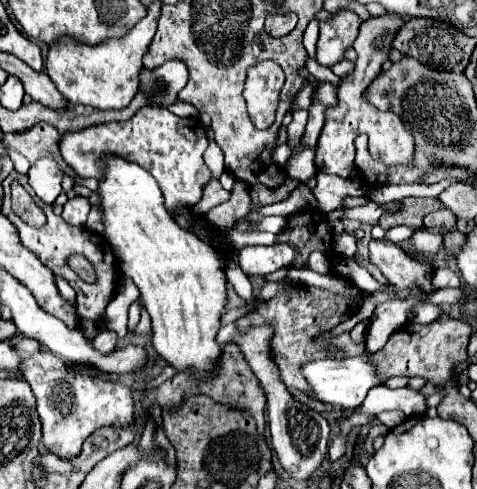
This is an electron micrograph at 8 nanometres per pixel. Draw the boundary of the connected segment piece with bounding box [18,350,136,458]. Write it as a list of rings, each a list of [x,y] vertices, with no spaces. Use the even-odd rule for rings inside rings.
[[[36,352],[32,358],[24,360],[18,370],[32,386],[32,392],[38,400],[38,416],[42,420],[42,444],[48,452],[60,458],[74,458],[76,454],[80,454],[84,440],[94,430],[104,426],[124,428],[136,420],[134,398],[128,386],[110,382],[100,376],[80,376],[70,364],[66,364],[52,352]],[[68,374],[74,376],[70,376],[68,380]]]

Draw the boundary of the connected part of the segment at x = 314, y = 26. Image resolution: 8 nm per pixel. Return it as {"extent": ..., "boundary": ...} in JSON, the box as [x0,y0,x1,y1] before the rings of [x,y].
{"extent":[303,19,319,60],"boundary":[[[313,19],[307,26],[304,37],[303,45],[306,48],[309,57],[316,60],[316,44],[319,37],[319,21]]]}

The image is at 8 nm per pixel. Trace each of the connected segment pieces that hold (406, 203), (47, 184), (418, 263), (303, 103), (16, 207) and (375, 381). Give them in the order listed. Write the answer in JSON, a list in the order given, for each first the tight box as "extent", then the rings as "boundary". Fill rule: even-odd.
[{"extent":[380,198,442,228],"boundary":[[[404,198],[402,208],[394,214],[384,214],[380,218],[382,228],[392,228],[398,224],[406,224],[410,228],[418,228],[422,224],[422,218],[434,210],[442,210],[440,202],[436,198]]]},{"extent":[28,158,62,204],"boundary":[[[40,158],[28,172],[28,182],[34,188],[36,196],[46,202],[54,204],[58,194],[62,192],[62,170],[56,160],[52,158]]]},{"extent":[370,240,436,292],"boundary":[[[370,240],[370,262],[376,264],[382,274],[388,278],[390,284],[404,290],[424,290],[434,292],[436,286],[432,284],[434,266],[430,262],[418,260],[404,252],[398,244],[388,240]]]},{"extent":[294,84,313,109],"boundary":[[[306,84],[298,96],[296,96],[296,102],[294,102],[294,108],[308,109],[312,102],[313,86],[312,84]]]},{"extent":[12,182,46,226],"boundary":[[[12,182],[12,210],[30,226],[42,226],[46,222],[44,212],[36,206],[32,196],[20,186],[20,182]]]},{"extent":[302,356,384,408],"boundary":[[[356,356],[356,358],[344,358],[344,360],[316,360],[302,366],[302,374],[306,376],[308,384],[312,386],[314,394],[328,404],[342,406],[342,408],[358,408],[368,390],[384,384],[378,366],[370,362],[368,356]]]}]

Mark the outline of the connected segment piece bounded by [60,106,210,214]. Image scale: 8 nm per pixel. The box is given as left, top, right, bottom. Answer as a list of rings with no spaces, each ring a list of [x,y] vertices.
[[[146,106],[126,122],[108,122],[100,126],[90,126],[82,132],[64,134],[60,140],[62,158],[82,178],[100,180],[102,156],[108,154],[140,164],[156,178],[166,198],[166,208],[170,214],[178,214],[180,210],[192,208],[194,204],[200,202],[202,190],[210,180],[210,170],[202,160],[206,148],[208,148],[208,138],[200,118],[178,118],[160,106]]]

